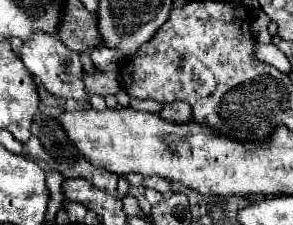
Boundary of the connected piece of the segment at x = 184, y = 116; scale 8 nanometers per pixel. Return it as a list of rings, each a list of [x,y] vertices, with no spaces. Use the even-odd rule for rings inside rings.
[[[174,101],[170,105],[164,105],[160,115],[174,123],[188,123],[192,119],[192,109],[190,109],[190,105],[186,105],[182,101]]]

